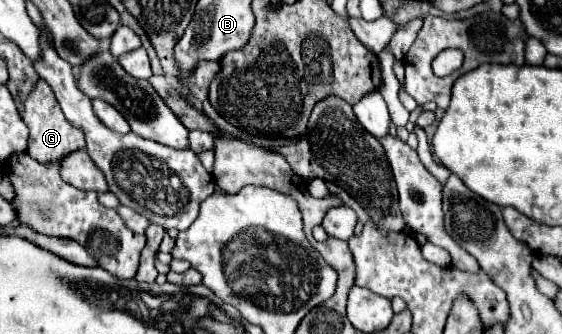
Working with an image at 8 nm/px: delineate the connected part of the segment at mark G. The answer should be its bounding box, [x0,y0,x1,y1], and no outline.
[23,79,83,163]

